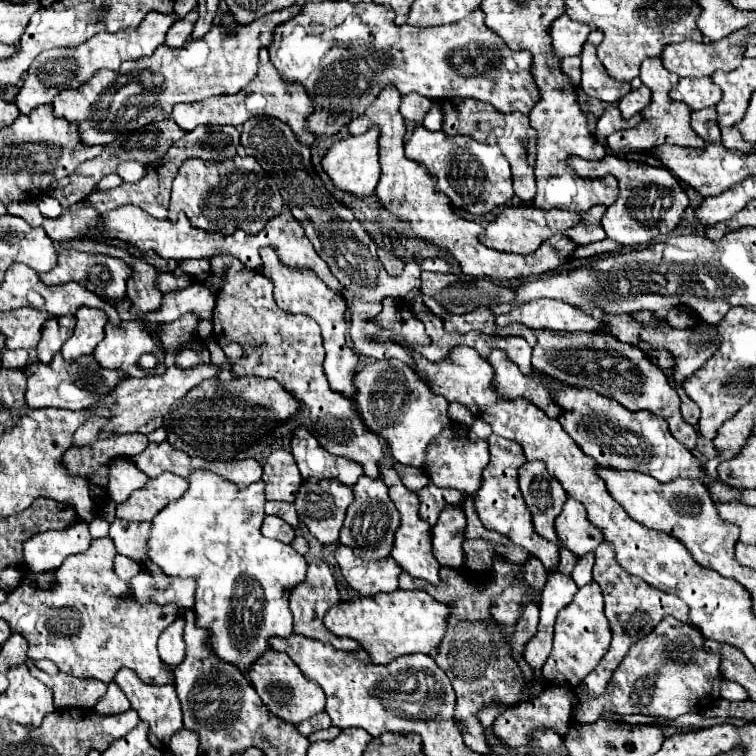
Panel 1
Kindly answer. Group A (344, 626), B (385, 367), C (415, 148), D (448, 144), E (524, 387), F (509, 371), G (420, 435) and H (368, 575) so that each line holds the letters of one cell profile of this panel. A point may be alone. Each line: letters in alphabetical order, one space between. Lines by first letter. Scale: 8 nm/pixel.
A
B G
C D
E F
H

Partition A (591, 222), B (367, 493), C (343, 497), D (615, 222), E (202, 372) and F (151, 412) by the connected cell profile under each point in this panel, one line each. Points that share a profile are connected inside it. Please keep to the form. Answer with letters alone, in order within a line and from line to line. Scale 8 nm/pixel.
A
B
C
D
E F

